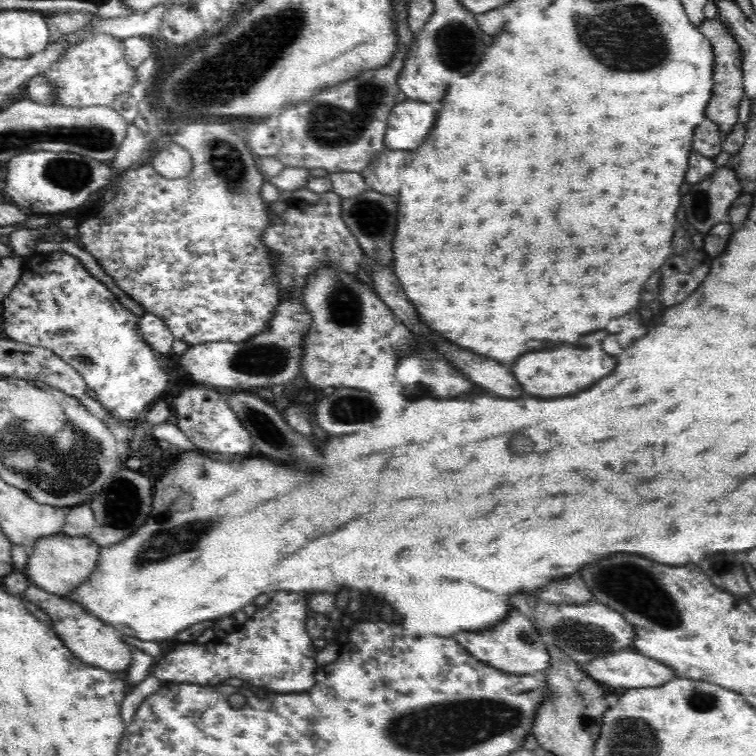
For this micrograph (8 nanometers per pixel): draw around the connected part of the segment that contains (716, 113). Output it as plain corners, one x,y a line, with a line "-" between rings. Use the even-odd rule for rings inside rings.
705,19
697,28
710,42
713,50
713,95
710,97
710,102
708,102
704,112
707,118
713,120
726,136
736,126
740,102
745,96
742,51
732,33
720,22
720,19

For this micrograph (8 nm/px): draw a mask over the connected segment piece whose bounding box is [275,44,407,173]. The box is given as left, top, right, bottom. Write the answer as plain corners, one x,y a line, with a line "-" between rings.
400,44
400,50
395,53
396,62
392,66
362,71
360,76
332,86
332,90
320,90
312,102
304,102
304,106
290,105
284,114
279,114
277,128
283,145
275,157
281,164
308,170
325,168
328,173
362,172
386,148
387,120
398,104
396,94
401,94
396,82
406,61
406,47

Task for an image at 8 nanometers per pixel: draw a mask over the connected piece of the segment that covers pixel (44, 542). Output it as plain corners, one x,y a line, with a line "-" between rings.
60,532
40,538
34,542
34,550
28,554
26,576
30,582
47,593
59,596
70,594
90,578
92,570
96,570
96,564
100,560
100,548
89,536
71,537

